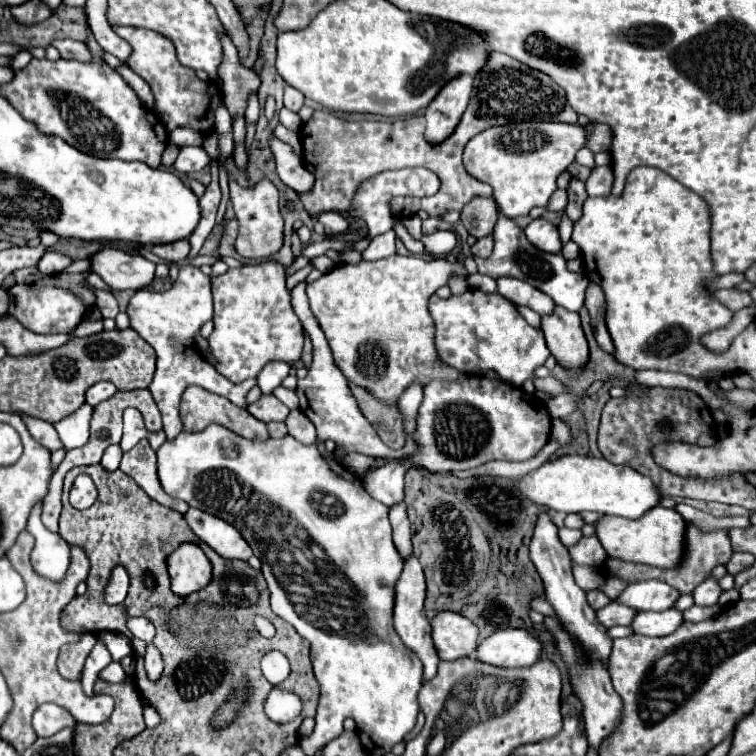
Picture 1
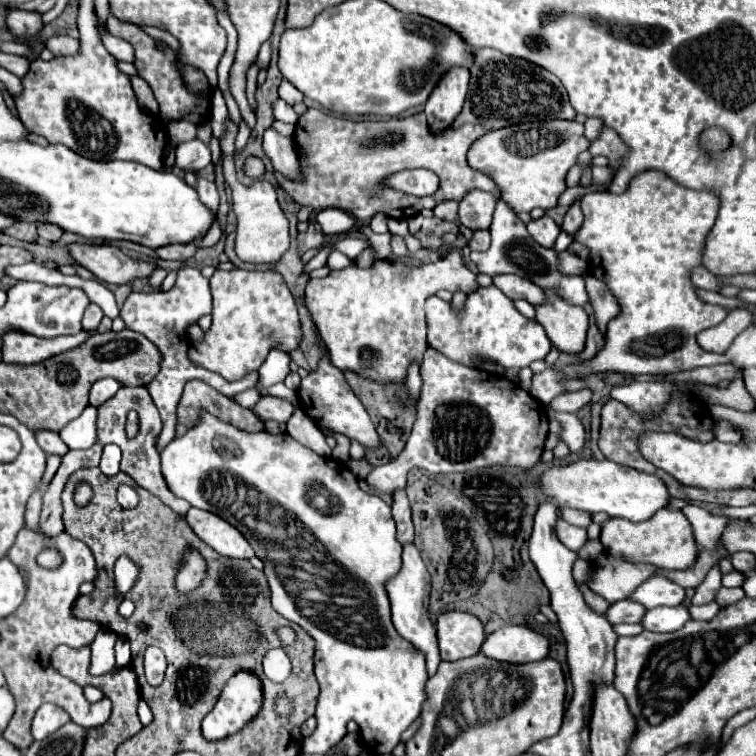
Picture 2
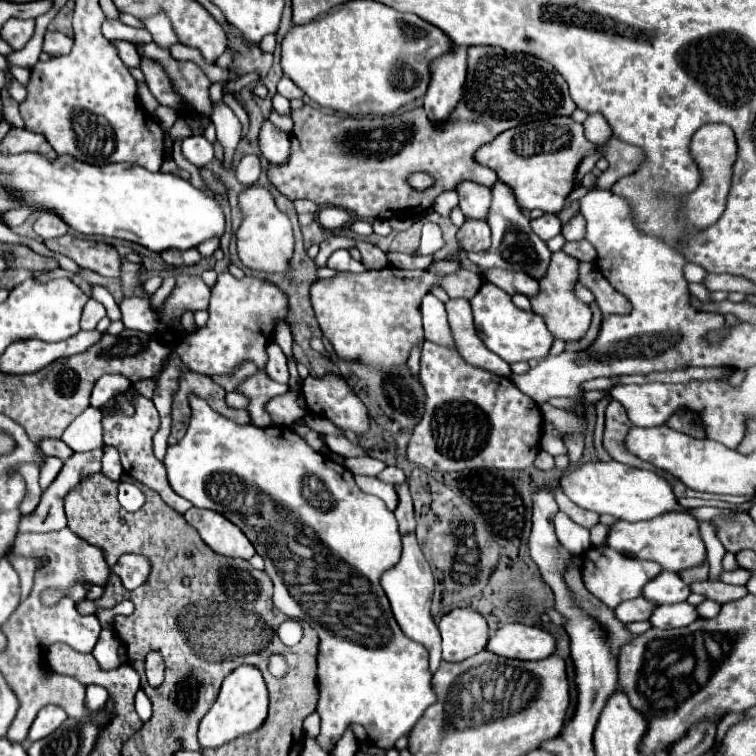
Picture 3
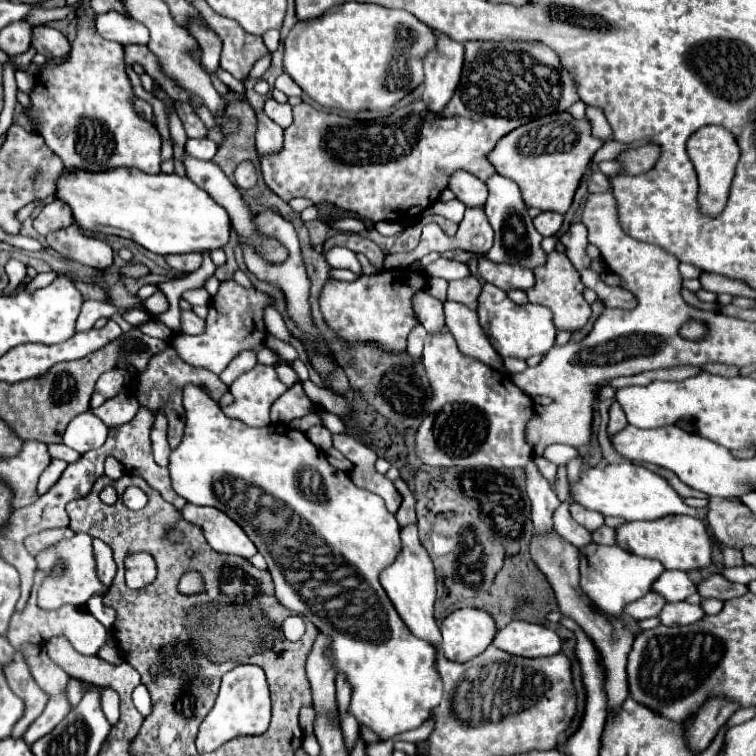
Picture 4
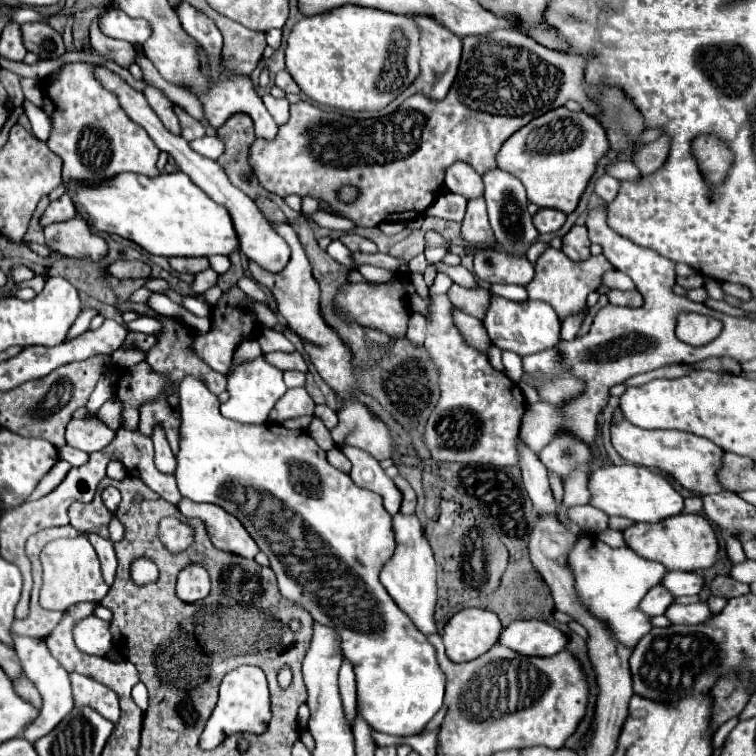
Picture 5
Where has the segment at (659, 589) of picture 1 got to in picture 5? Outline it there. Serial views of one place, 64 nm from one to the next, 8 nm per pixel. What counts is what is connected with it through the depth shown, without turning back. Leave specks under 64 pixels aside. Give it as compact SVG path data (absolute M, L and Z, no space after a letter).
M668 572L662 584L678 598L678 596L690 596L690 594L702 594L706 584L704 576L700 572Z

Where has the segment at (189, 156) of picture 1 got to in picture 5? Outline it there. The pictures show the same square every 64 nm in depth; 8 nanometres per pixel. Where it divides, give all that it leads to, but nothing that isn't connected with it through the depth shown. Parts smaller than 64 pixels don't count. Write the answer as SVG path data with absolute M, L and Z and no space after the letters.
M204 136L200 140L194 140L190 142L190 148L206 158L212 158L212 160L218 160L218 156L224 152L224 142L220 136Z

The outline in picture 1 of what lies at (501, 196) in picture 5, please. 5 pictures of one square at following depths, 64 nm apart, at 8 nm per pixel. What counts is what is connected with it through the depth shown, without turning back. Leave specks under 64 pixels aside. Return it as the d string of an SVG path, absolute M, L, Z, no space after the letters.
M498 212L498 220L492 232L494 238L494 250L488 258L476 258L478 264L478 272L480 274L488 274L492 278L500 278L500 276L514 276L520 280L526 280L528 284L532 284L534 288L542 290L544 294L548 294L556 304L564 306L566 310L578 312L584 304L584 290L588 286L588 276L586 274L576 274L566 270L566 260L562 254L548 254L542 252L528 242L524 230L508 216L504 216L502 212Z

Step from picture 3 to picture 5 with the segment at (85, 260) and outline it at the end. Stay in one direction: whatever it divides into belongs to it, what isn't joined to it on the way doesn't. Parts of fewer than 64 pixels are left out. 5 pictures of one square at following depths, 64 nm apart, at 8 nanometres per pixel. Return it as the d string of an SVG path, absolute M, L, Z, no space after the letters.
M70 218L66 222L54 222L44 228L46 246L64 256L100 260L108 246L102 236L94 234L82 218Z

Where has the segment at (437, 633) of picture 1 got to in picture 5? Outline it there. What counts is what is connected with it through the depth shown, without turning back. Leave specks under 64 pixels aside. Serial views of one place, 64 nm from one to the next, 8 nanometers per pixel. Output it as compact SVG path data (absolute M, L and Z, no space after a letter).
M464 608L444 626L446 656L452 662L468 662L486 654L500 638L502 622L484 608Z

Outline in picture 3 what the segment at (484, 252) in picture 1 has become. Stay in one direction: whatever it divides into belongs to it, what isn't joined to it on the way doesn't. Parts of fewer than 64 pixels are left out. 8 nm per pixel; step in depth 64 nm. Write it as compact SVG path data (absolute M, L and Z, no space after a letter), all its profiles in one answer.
M466 218L462 228L458 230L456 238L458 238L458 244L464 250L482 252L482 250L486 250L490 246L490 226L486 224L486 220Z

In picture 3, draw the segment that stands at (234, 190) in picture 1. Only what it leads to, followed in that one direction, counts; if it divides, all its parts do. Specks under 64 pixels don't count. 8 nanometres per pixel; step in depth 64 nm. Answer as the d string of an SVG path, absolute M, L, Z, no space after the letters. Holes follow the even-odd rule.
M212 102L210 120L216 126L216 138L224 146L224 158L226 158L226 152L236 150L236 144L238 144L240 132L242 132L242 124L236 118L236 114L232 112L232 108L224 102ZM250 186L238 196L244 220L236 232L236 244L238 244L238 254L244 266L250 270L262 270L262 272L282 272L290 274L290 260L294 254L294 234L292 234L292 224L286 214L282 214L276 204L272 194L266 188L260 186Z

